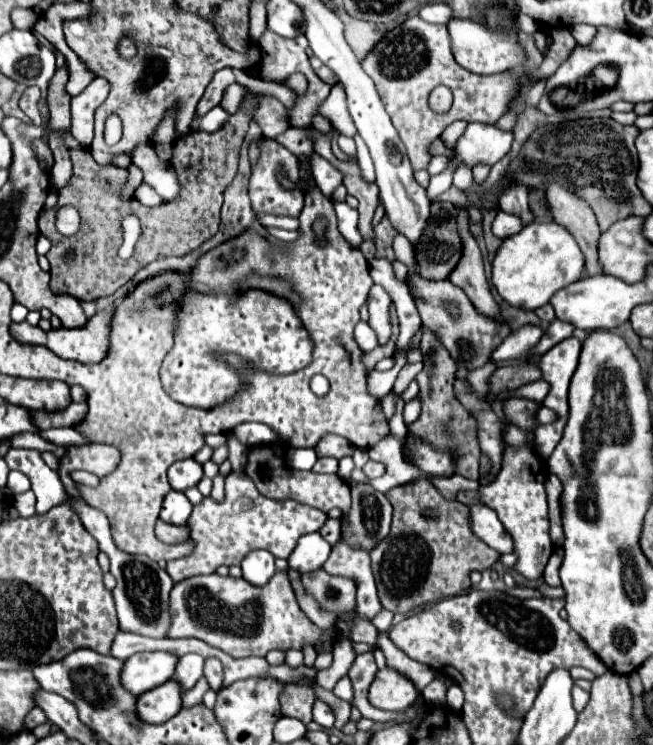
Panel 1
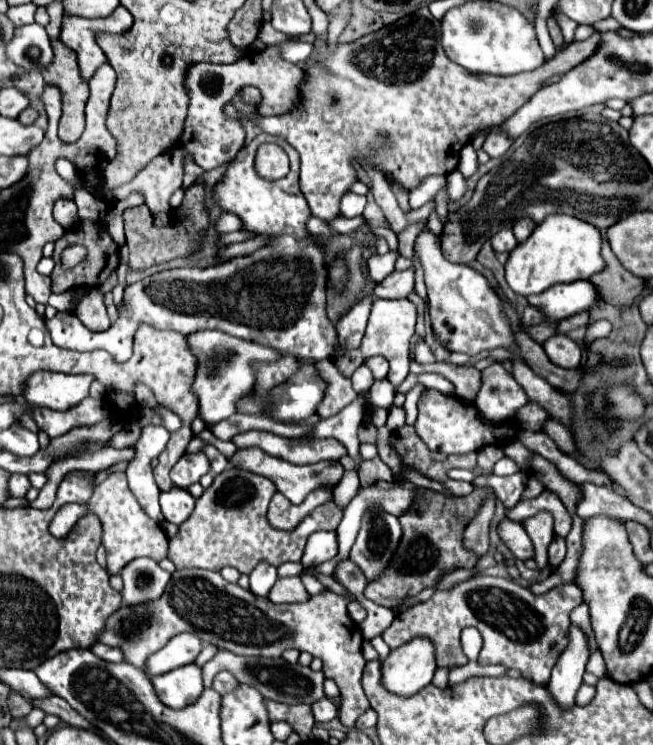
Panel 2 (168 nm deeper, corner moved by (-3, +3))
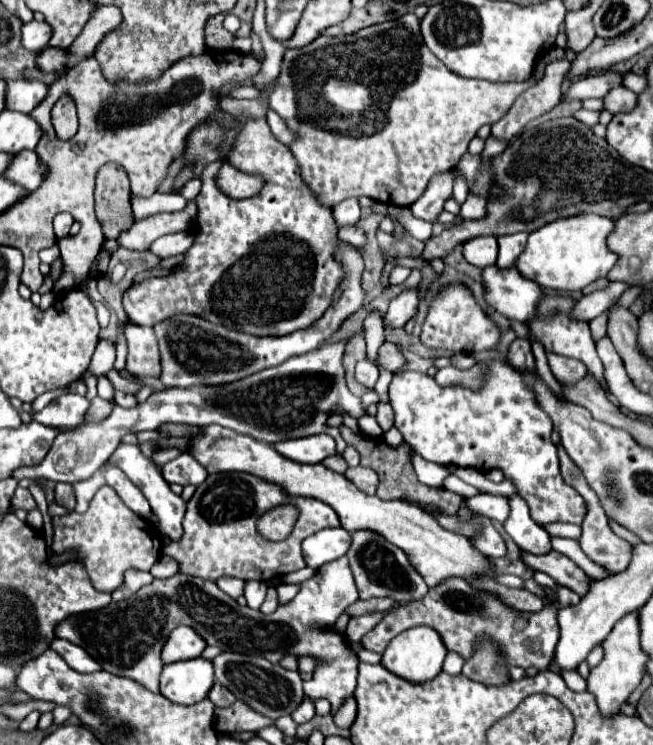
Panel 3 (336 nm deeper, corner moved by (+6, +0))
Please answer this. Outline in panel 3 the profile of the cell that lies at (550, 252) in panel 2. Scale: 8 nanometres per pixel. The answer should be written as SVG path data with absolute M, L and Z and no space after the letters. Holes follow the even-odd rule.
M572 215L556 219L528 237L524 253L516 261L516 269L536 281L538 285L554 291L580 291L598 277L606 277L616 265L618 257L606 245L606 237L612 233L616 221L602 215Z

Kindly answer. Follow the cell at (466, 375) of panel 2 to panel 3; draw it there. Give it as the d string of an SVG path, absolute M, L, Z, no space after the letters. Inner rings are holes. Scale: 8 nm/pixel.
M384 343L378 349L378 363L380 363L380 367L394 373L394 371L398 371L402 367L404 359L402 359L402 355L400 355L400 351L398 351L398 347L394 343Z

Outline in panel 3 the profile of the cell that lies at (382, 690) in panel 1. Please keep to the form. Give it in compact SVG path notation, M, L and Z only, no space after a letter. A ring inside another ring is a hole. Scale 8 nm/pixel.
M416 625L412 629L406 629L398 637L394 637L394 641L388 645L388 649L382 655L382 665L406 681L424 683L442 671L442 663L446 659L446 653L448 653L448 649L440 637L440 633L436 633L432 627Z

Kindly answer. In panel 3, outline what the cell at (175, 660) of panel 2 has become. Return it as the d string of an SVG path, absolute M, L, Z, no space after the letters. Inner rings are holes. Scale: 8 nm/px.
M186 625L176 627L162 651L162 661L168 663L176 663L176 661L186 661L186 659L196 659L200 657L200 653L206 649L206 641L192 629Z

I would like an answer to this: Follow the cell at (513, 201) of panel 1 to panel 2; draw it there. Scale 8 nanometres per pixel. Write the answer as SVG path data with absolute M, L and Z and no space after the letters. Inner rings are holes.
M519 218L519 220L515 222L515 226L513 226L513 232L515 232L517 242L527 240L529 234L533 232L533 228L535 228L535 222L533 222L531 218Z

